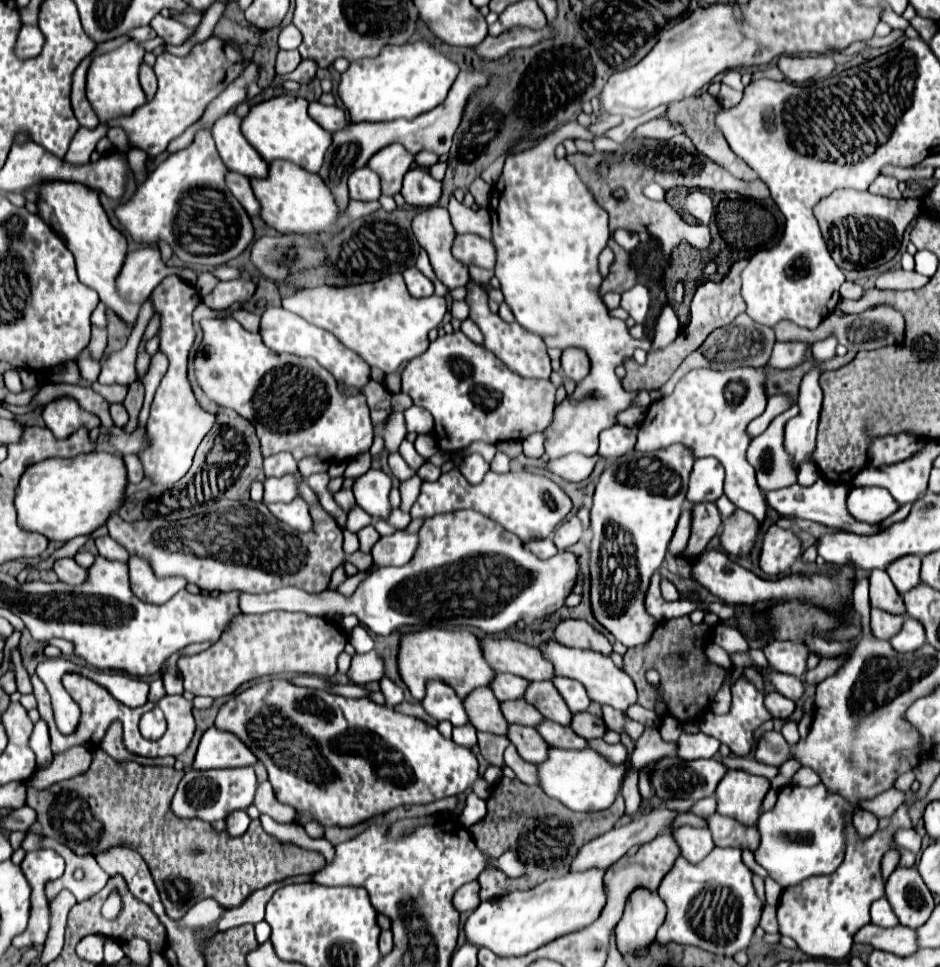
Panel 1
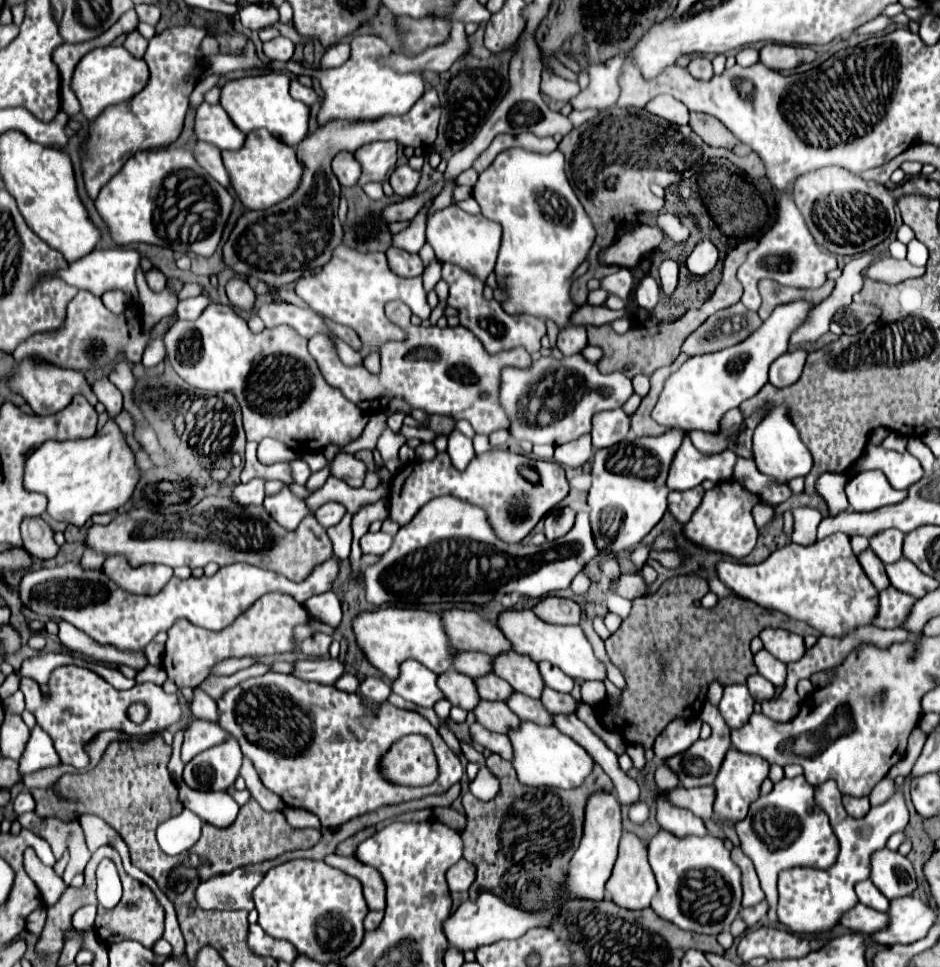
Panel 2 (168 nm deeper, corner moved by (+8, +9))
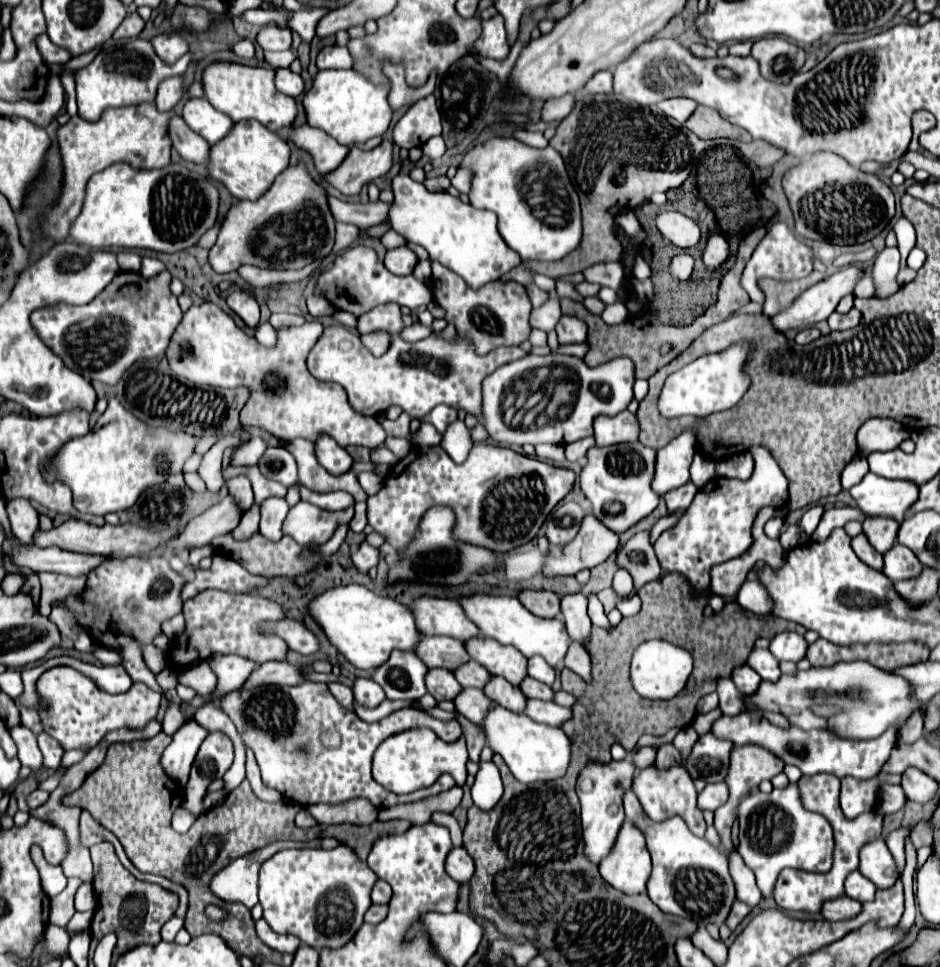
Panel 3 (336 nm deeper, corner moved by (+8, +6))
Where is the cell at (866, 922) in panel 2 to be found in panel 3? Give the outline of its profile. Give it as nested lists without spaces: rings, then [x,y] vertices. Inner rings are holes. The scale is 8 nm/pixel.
[[[840,896],[834,900],[826,900],[820,914],[826,920],[844,920],[844,918],[852,918],[856,916],[856,912],[860,912],[860,902],[848,898],[848,896]]]

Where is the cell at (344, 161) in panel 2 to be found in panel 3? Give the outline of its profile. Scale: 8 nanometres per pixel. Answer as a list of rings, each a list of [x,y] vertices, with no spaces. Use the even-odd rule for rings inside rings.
[[[310,124],[286,126],[280,130],[280,138],[292,140],[298,148],[306,150],[312,156],[316,170],[322,174],[332,172],[336,166],[340,166],[340,160],[344,160],[348,154],[348,146],[338,144],[322,128],[314,128]]]

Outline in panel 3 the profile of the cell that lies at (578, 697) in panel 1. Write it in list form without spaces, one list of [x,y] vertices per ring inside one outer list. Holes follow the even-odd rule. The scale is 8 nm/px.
[[[532,656],[532,658],[528,660],[528,676],[530,676],[530,678],[536,678],[536,680],[548,684],[548,686],[552,686],[552,682],[554,682],[554,678],[556,678],[556,672],[554,672],[552,666],[548,666],[548,664],[544,662],[542,656]]]

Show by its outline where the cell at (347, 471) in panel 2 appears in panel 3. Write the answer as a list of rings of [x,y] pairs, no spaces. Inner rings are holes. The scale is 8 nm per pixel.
[[[328,434],[318,436],[318,440],[314,442],[314,452],[320,466],[324,466],[330,474],[344,474],[352,466],[350,454],[342,446],[338,446],[336,440],[332,440],[332,436]]]

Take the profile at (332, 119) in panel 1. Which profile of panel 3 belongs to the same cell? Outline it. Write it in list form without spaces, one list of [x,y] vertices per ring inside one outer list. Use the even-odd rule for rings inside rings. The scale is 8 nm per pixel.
[[[276,68],[274,82],[276,82],[276,88],[288,96],[298,96],[304,92],[304,82],[302,82],[300,74],[294,74],[288,68]]]

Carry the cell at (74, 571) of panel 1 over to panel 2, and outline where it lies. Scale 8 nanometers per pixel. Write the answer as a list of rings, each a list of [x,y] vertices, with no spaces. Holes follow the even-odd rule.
[[[40,517],[22,523],[22,541],[24,541],[24,549],[38,559],[54,559],[60,551],[60,547],[54,541],[52,529]]]

